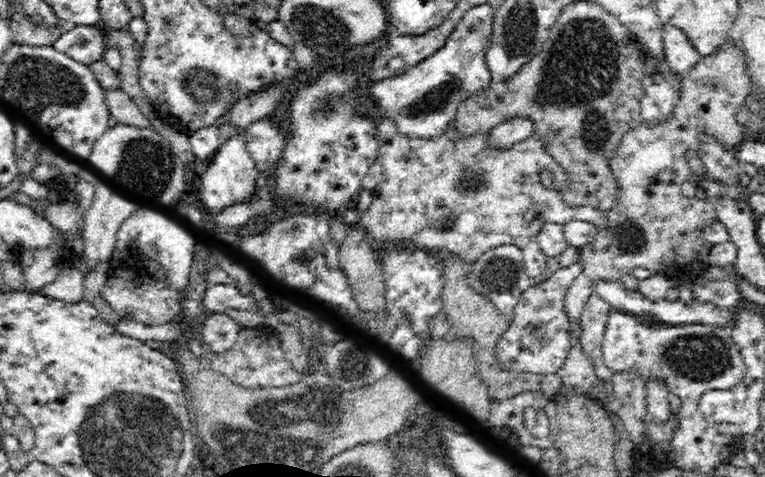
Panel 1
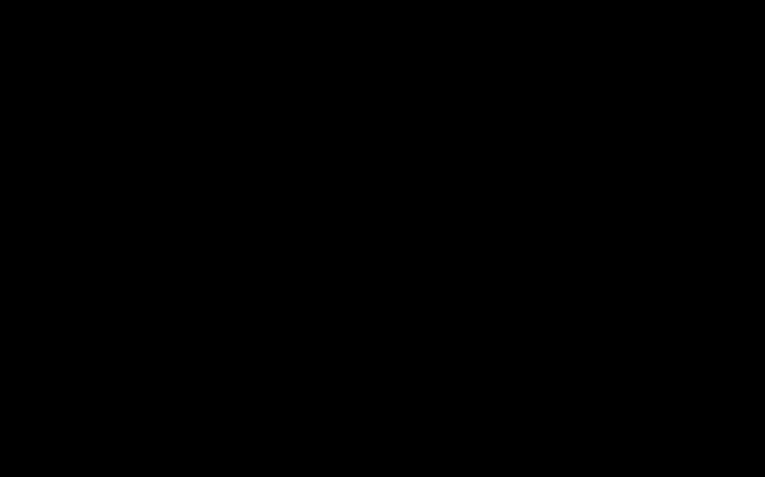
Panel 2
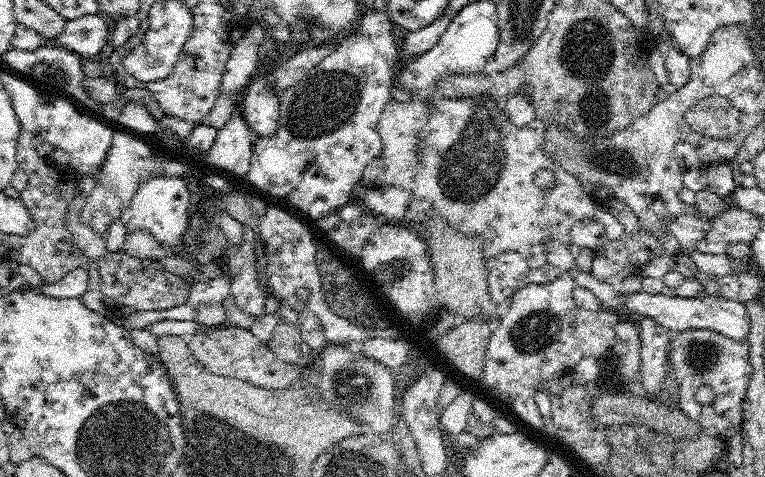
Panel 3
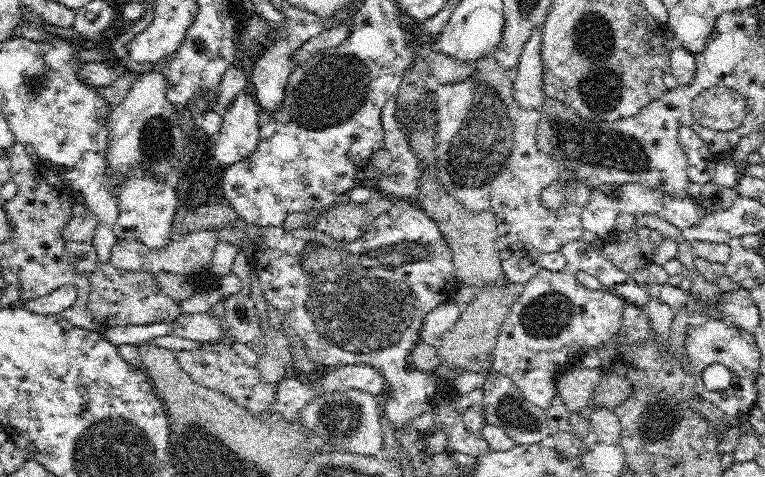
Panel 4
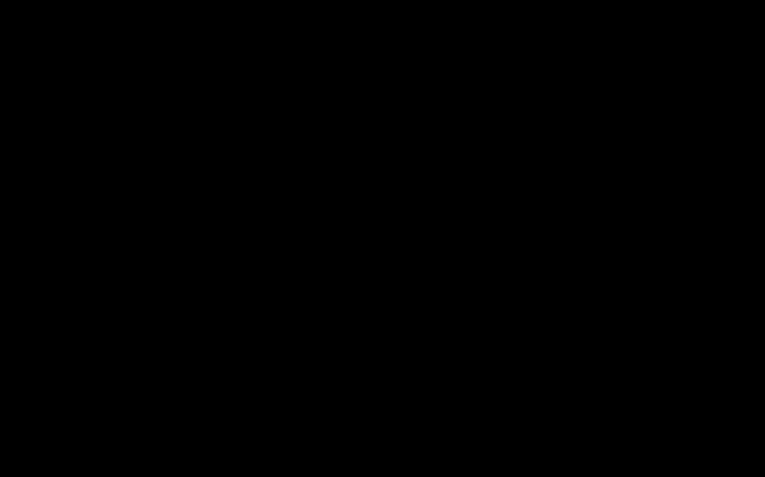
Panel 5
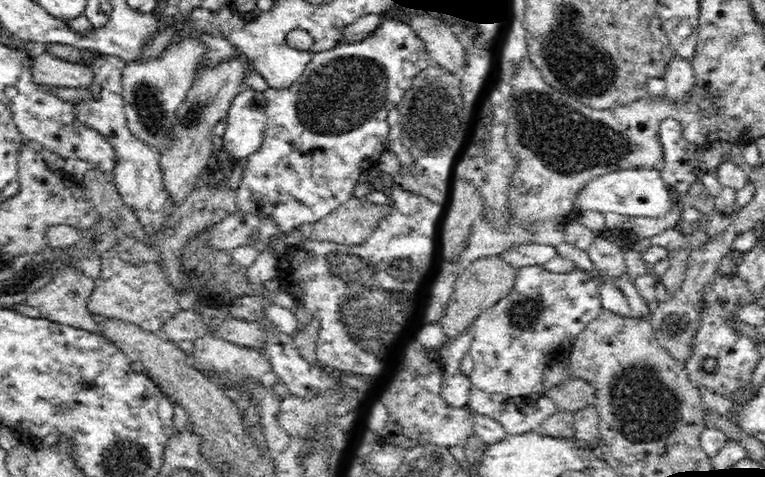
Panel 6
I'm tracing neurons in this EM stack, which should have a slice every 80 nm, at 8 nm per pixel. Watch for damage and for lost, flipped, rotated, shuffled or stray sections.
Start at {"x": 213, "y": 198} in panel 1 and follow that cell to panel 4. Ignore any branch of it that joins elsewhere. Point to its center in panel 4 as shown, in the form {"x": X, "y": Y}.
{"x": 237, "y": 139}

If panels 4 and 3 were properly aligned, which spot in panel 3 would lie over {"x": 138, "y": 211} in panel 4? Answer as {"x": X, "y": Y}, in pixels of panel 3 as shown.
{"x": 149, "y": 195}

